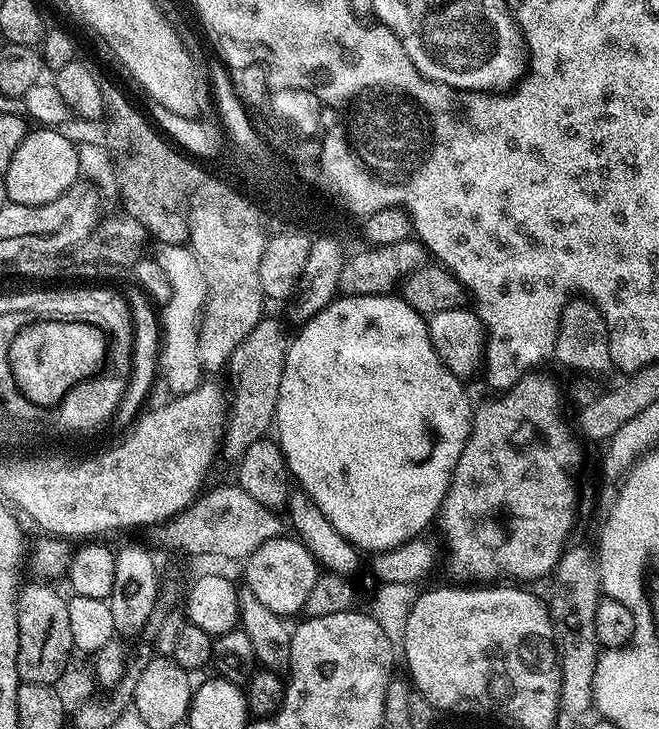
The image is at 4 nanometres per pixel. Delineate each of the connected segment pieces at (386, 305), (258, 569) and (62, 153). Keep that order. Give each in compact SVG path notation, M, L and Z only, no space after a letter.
M341 295L328 304L320 313L299 329L296 337L287 345L284 355L284 369L281 372L281 384L277 391L277 404L274 432L282 454L288 463L288 470L293 481L298 483L299 491L305 492L330 520L330 526L338 534L355 544L357 549L369 548L369 553L377 554L396 548L408 540L417 539L420 531L428 522L435 519L440 509L440 502L448 489L454 466L462 454L472 429L473 401L468 401L468 392L464 389L465 381L456 377L443 364L431 344L428 333L428 320L415 312L399 295Z
M284 539L267 540L249 553L243 561L242 580L248 583L245 584L247 591L252 592L254 598L262 602L262 606L288 618L291 617L291 612L301 611L310 590L316 585L318 565L299 539Z
M40 126L29 131L28 137L18 146L10 166L2 173L2 186L13 204L38 206L54 202L81 175L77 147L52 126Z

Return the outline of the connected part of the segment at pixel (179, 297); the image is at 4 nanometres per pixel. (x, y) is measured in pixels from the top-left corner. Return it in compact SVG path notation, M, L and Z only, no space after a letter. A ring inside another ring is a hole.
M168 242L158 253L158 259L166 270L166 278L172 287L172 296L162 308L162 347L158 352L158 368L168 375L168 384L173 393L192 392L202 382L202 370L195 358L195 342L197 317L203 306L208 291L206 278L202 278L202 266L198 266L198 258L192 253L191 247L183 243ZM184 247L184 248L183 248Z

